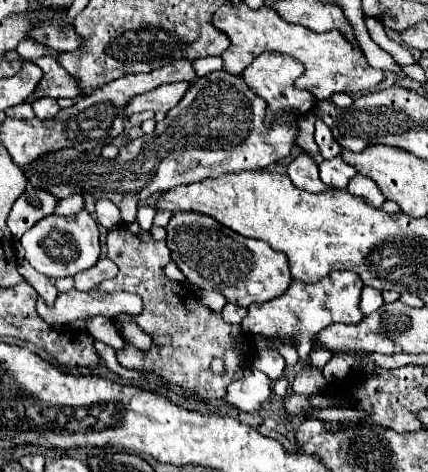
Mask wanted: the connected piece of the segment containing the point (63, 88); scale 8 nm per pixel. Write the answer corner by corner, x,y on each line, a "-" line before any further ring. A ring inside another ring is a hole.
40,56
36,64
42,68
42,80
36,86
36,92
28,96
28,102
36,98
52,96
52,98
78,98
80,90
76,90
76,82
64,74
64,68
52,56

